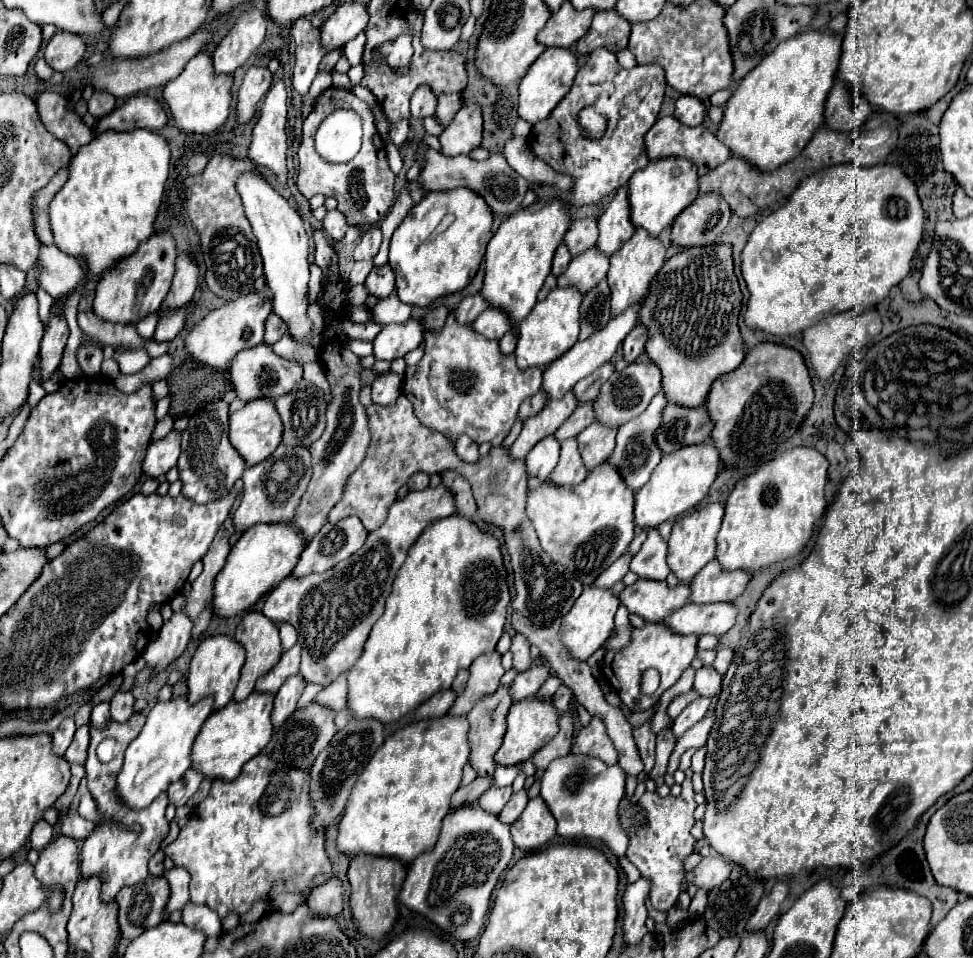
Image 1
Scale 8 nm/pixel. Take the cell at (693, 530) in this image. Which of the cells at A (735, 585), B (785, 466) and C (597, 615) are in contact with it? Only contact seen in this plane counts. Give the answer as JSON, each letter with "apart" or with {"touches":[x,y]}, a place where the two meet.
{"A":{"touches":[700,569]},"B":{"touches":[718,531]},"C":"apart"}

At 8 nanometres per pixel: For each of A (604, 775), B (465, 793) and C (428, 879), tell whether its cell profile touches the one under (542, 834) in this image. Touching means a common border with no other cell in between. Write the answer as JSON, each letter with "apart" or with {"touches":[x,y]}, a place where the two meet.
{"A":{"touches":[551,813]},"B":"apart","C":{"touches":[511,836]}}

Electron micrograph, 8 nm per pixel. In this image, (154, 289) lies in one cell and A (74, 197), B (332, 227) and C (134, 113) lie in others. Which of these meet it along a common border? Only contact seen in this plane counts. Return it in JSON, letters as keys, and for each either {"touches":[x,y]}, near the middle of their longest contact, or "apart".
{"A":{"touches":[128,255]},"B":"apart","C":"apart"}

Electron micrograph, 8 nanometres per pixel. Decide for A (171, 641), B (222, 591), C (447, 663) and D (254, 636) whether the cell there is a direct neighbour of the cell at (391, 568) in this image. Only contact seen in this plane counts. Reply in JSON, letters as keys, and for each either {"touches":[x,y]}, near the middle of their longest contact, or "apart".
{"A":"apart","B":{"touches":[277,584]},"C":{"touches":[391,587]},"D":{"touches":[270,619]}}

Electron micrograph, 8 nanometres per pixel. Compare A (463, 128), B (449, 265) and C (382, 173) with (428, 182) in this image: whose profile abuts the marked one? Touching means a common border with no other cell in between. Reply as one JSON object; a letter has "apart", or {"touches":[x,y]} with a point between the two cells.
{"A":{"touches":[452,156]},"B":{"touches":[469,189]},"C":"apart"}

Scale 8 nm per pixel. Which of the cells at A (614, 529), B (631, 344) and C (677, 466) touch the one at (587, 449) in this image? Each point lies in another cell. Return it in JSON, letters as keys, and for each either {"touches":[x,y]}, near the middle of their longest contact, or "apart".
{"A":{"touches":[597,466]},"B":"apart","C":"apart"}

